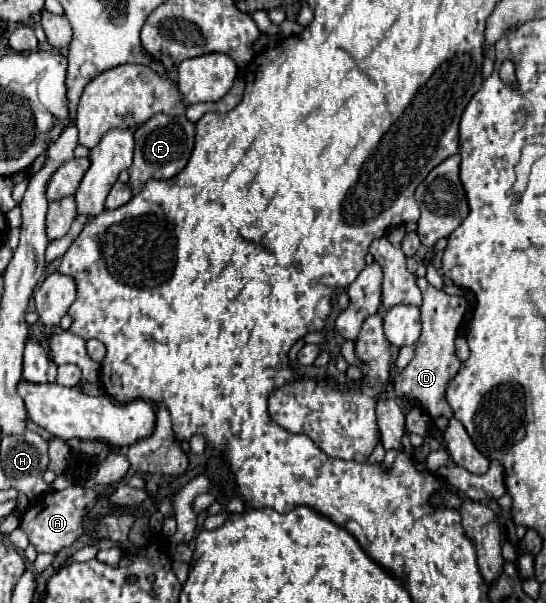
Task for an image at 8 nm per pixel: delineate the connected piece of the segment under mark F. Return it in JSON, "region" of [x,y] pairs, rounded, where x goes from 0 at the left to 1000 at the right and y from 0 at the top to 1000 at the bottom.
{"region":[[[289,187],[278,197],[271,197],[264,207],[256,207],[245,221],[249,231],[249,250],[245,250],[245,270],[238,277],[238,313],[249,323],[260,310],[260,303],[267,297],[315,297],[319,290],[326,290],[348,257],[352,257],[352,244],[355,244],[355,204],[348,204],[341,194],[311,194],[304,187]]]}

